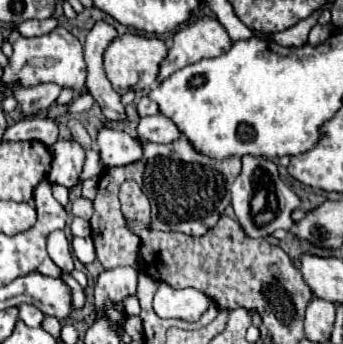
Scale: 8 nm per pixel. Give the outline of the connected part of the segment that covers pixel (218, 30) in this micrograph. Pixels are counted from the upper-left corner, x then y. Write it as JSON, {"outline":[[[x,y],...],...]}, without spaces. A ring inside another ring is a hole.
{"outline":[[[202,17],[192,25],[184,25],[174,35],[174,45],[170,47],[166,59],[160,63],[158,81],[164,81],[174,71],[196,63],[206,57],[218,57],[226,53],[232,45],[226,29],[218,19]]]}

